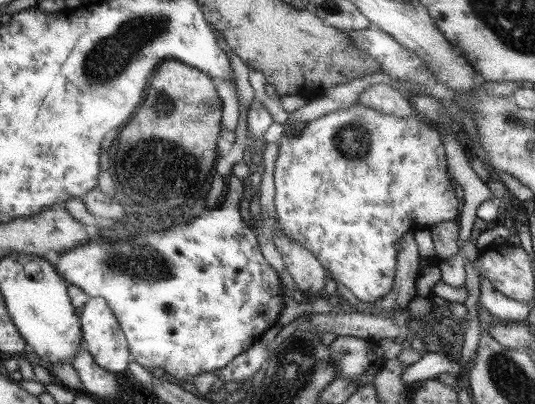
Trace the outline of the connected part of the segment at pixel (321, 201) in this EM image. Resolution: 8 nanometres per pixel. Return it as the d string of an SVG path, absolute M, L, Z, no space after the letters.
M357 102L306 123L306 126L300 130L297 136L288 134L285 140L282 132L283 125L276 124L273 121L266 128L266 132L262 134L265 143L284 142L278 146L277 157L273 164L273 184L275 189L273 204L276 222L278 222L277 226L279 226L283 234L286 234L292 240L292 243L296 243L296 245L312 252L315 259L327 269L331 278L335 282L340 282L344 288L348 288L360 302L372 303L382 298L385 294L391 292L396 277L396 262L392 262L396 258L394 242L402 237L404 233L429 229L430 226L436 226L440 222L452 222L454 216L456 216L456 198L454 198L454 190L452 190L452 186L448 182L450 174L446 174L447 160L444 160L444 148L442 148L442 142L438 138L438 132L432 130L430 125L418 122L414 113L406 118L398 118L391 114L382 114L378 110L372 110L371 107L362 106Z

